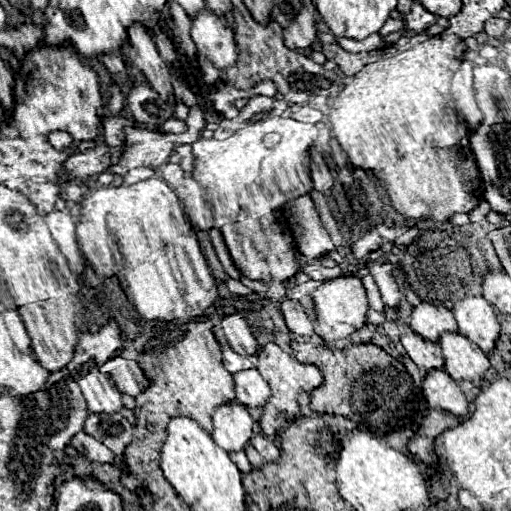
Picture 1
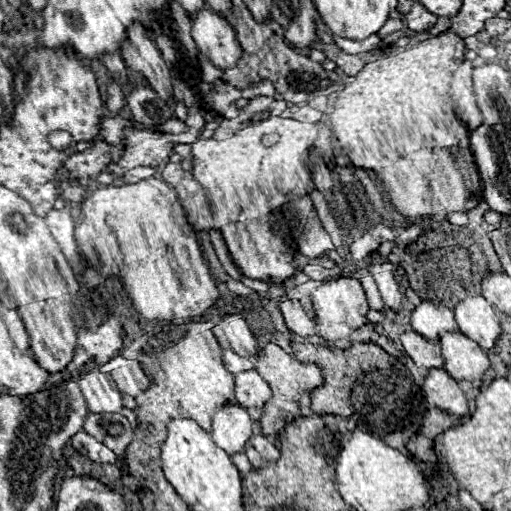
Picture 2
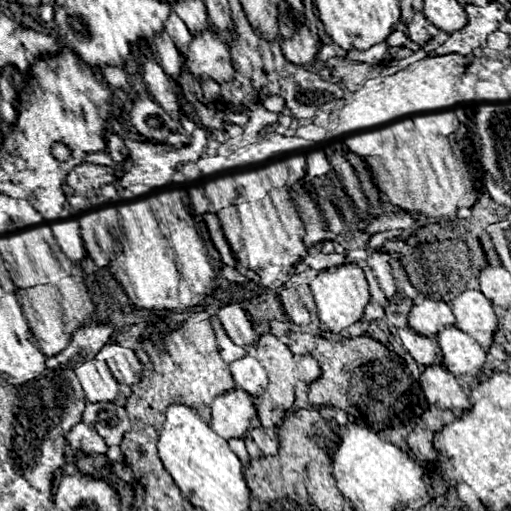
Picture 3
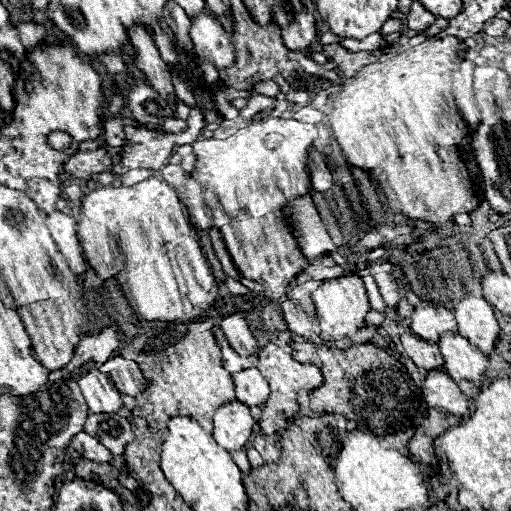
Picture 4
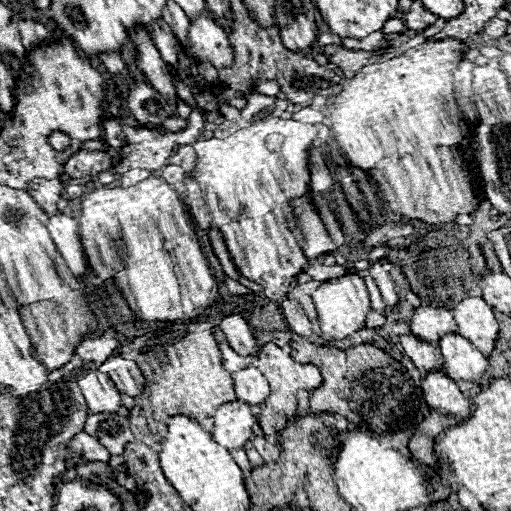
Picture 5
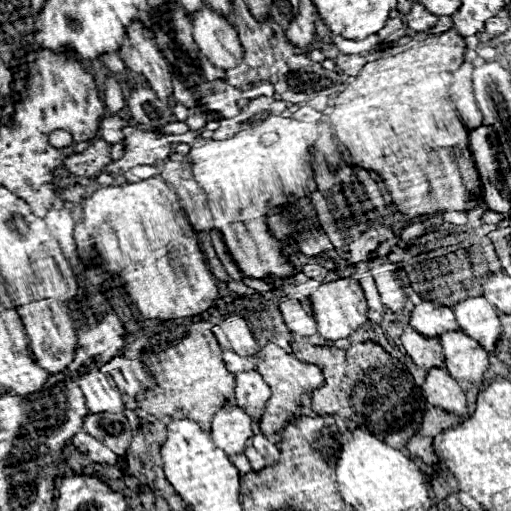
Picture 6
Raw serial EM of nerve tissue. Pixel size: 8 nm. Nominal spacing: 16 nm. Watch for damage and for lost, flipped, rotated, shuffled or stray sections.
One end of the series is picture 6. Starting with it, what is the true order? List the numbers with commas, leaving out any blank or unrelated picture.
6, 2, 1, 4, 5, 3

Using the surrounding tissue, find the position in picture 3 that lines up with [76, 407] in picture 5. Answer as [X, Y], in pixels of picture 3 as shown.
[74, 397]

